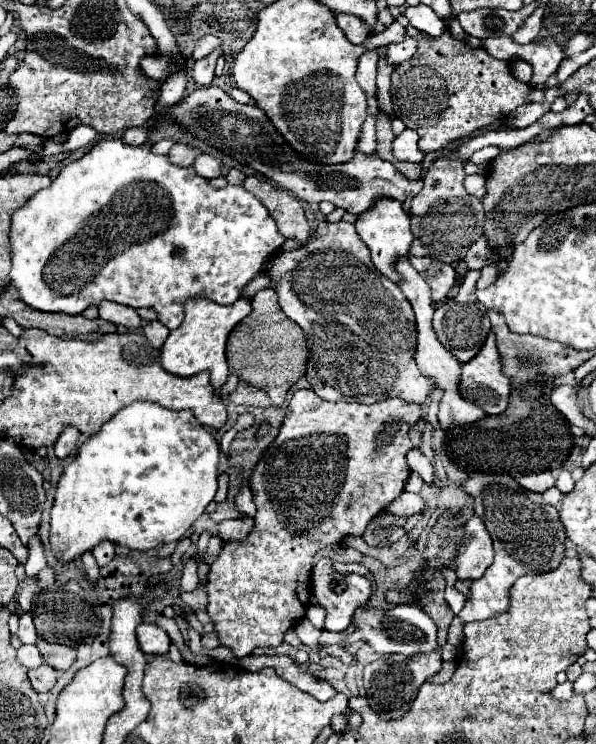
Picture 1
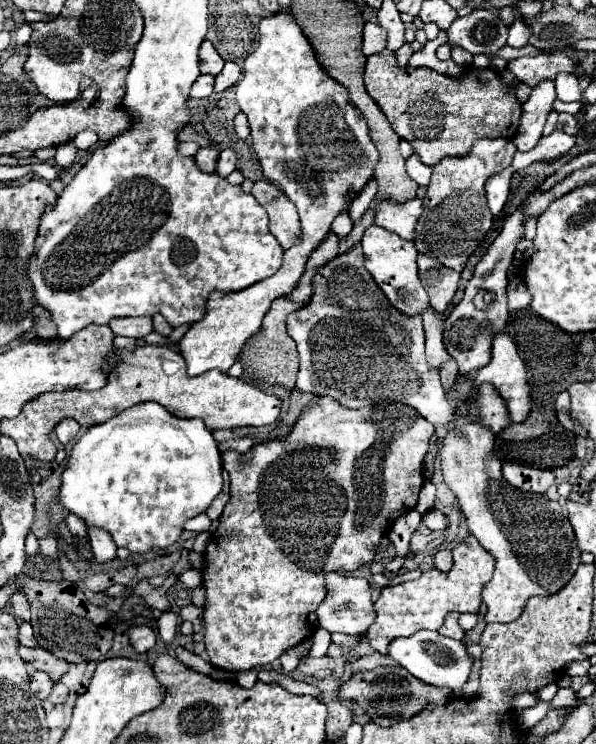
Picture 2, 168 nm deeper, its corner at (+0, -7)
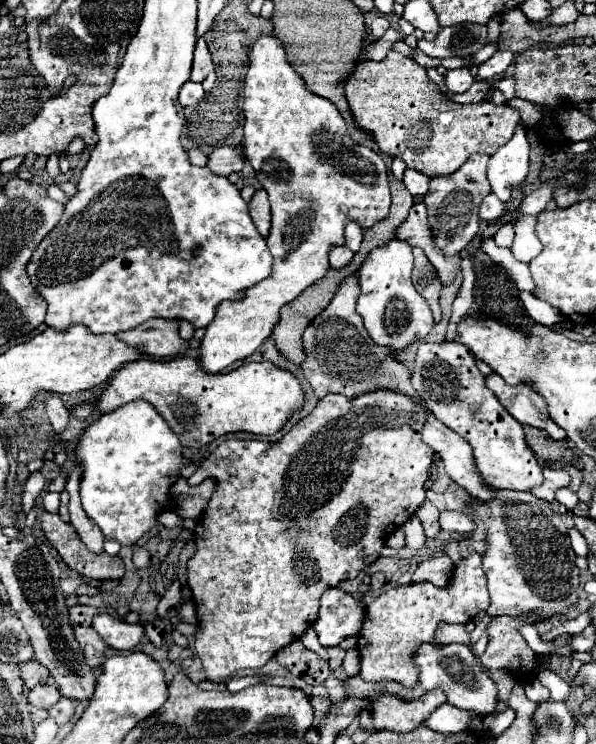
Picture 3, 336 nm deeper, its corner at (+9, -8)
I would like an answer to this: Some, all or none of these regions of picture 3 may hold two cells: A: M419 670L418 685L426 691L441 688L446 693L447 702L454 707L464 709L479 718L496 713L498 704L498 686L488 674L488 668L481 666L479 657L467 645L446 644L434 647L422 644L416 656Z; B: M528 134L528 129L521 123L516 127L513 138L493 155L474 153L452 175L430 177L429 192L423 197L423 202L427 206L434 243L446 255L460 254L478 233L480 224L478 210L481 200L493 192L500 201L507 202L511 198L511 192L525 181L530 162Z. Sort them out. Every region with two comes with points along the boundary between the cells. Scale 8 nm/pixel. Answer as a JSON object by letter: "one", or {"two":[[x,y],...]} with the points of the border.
{"A":"one","B":{"two":[[490,156],[487,161],[486,176],[491,191]]}}

